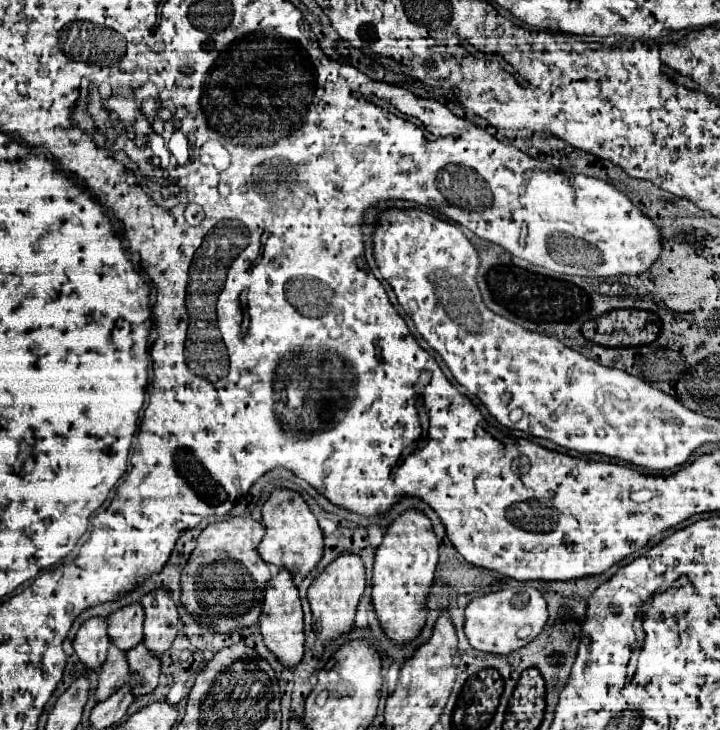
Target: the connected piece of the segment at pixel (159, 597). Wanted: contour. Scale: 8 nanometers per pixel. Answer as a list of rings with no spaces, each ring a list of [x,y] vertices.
[[[157,588],[147,592],[141,598],[141,604],[145,608],[145,624],[143,624],[143,642],[147,650],[151,650],[155,656],[161,656],[171,648],[171,642],[177,636],[177,622],[179,612],[175,606],[175,600],[171,596],[171,590]]]

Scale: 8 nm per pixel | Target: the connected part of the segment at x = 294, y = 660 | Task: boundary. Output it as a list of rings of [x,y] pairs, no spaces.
[[[281,568],[265,588],[265,600],[263,600],[263,612],[259,616],[259,630],[263,634],[265,646],[277,656],[277,660],[283,666],[295,666],[303,658],[303,610],[301,600],[297,594],[297,588],[293,584],[293,576],[287,568]]]

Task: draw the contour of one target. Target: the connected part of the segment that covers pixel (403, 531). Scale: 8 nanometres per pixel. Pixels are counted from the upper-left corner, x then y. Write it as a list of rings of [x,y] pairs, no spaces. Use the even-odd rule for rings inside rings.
[[[409,508],[401,512],[393,524],[387,526],[381,546],[375,548],[373,566],[373,606],[385,634],[395,642],[403,644],[413,640],[425,624],[425,596],[433,582],[437,566],[437,536],[433,524],[425,512]]]

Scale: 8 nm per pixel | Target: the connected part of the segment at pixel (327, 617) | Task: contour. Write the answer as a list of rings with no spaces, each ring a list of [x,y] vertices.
[[[341,552],[309,586],[307,600],[313,612],[313,630],[321,640],[337,638],[343,632],[349,632],[355,622],[355,608],[365,590],[365,564],[355,552]]]

